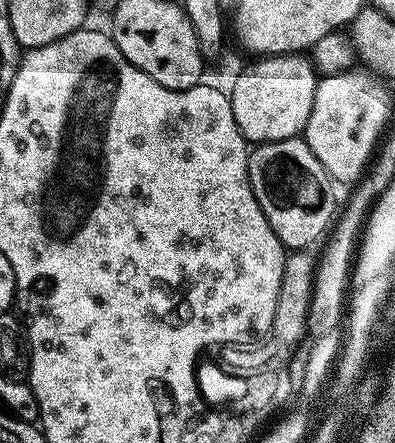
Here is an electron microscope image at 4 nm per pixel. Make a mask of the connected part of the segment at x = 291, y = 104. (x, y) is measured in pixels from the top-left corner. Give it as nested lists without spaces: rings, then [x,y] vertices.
[[[271,54],[259,58],[252,68],[247,68],[229,87],[233,118],[237,118],[237,126],[241,134],[252,145],[268,144],[278,140],[288,140],[299,136],[306,129],[309,114],[313,110],[317,73],[315,65],[303,54]]]

